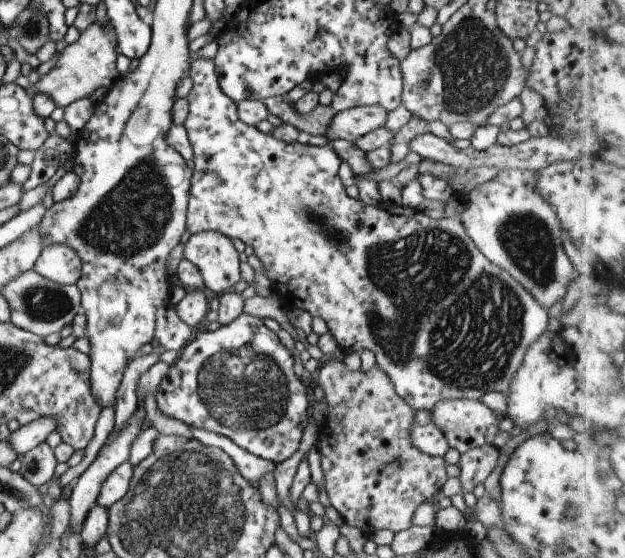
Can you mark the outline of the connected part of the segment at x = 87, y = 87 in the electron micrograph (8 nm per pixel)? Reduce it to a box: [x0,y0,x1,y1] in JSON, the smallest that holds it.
[32,19,120,108]

